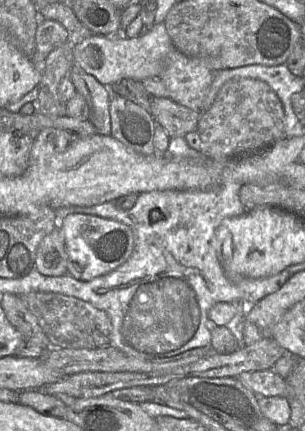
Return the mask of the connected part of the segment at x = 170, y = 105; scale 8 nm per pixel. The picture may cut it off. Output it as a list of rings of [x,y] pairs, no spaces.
[[[152,97],[150,113],[170,138],[196,131],[201,112],[182,106],[170,98]]]

